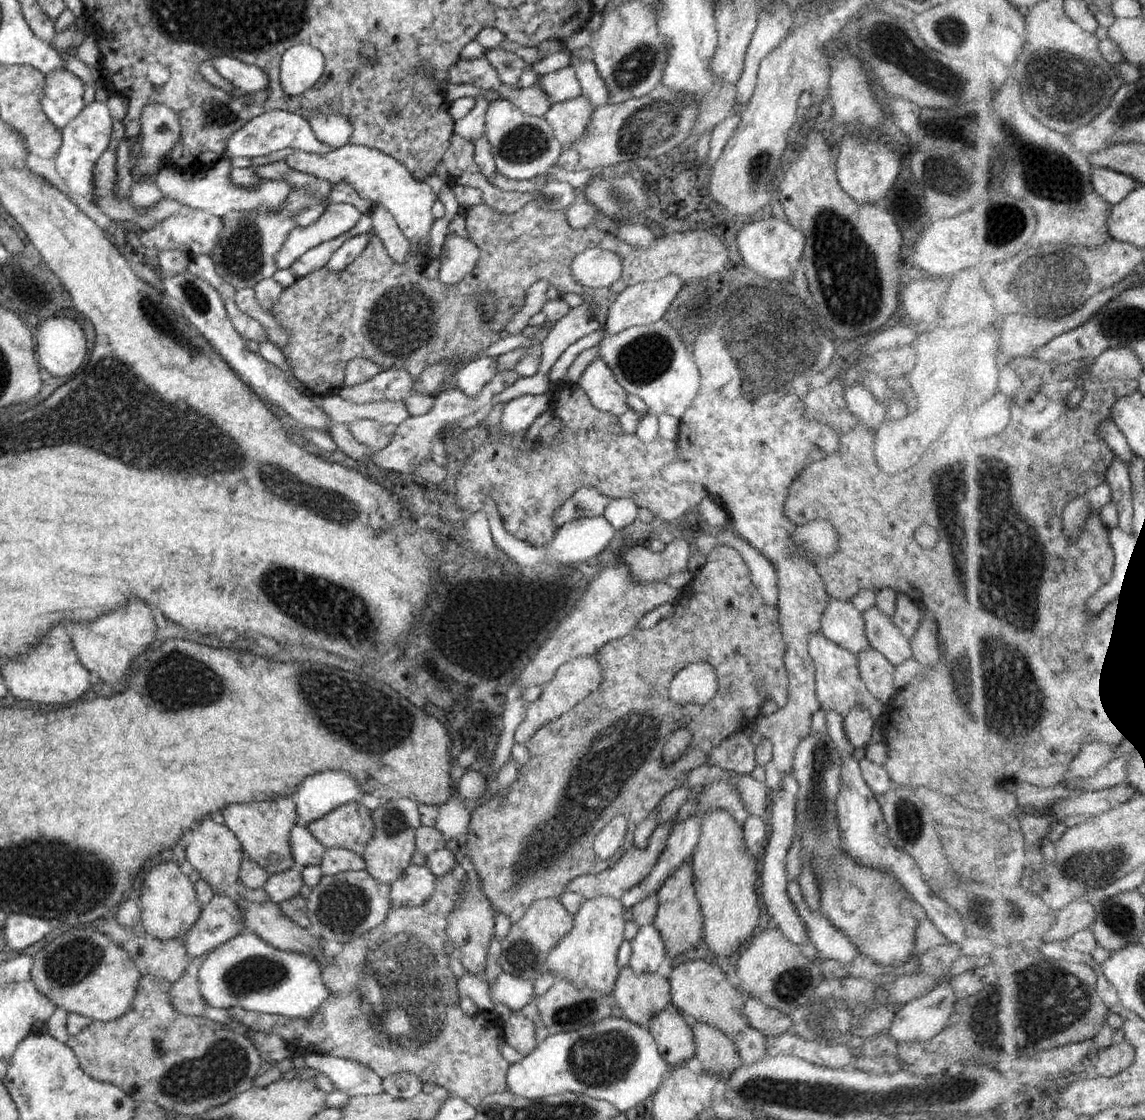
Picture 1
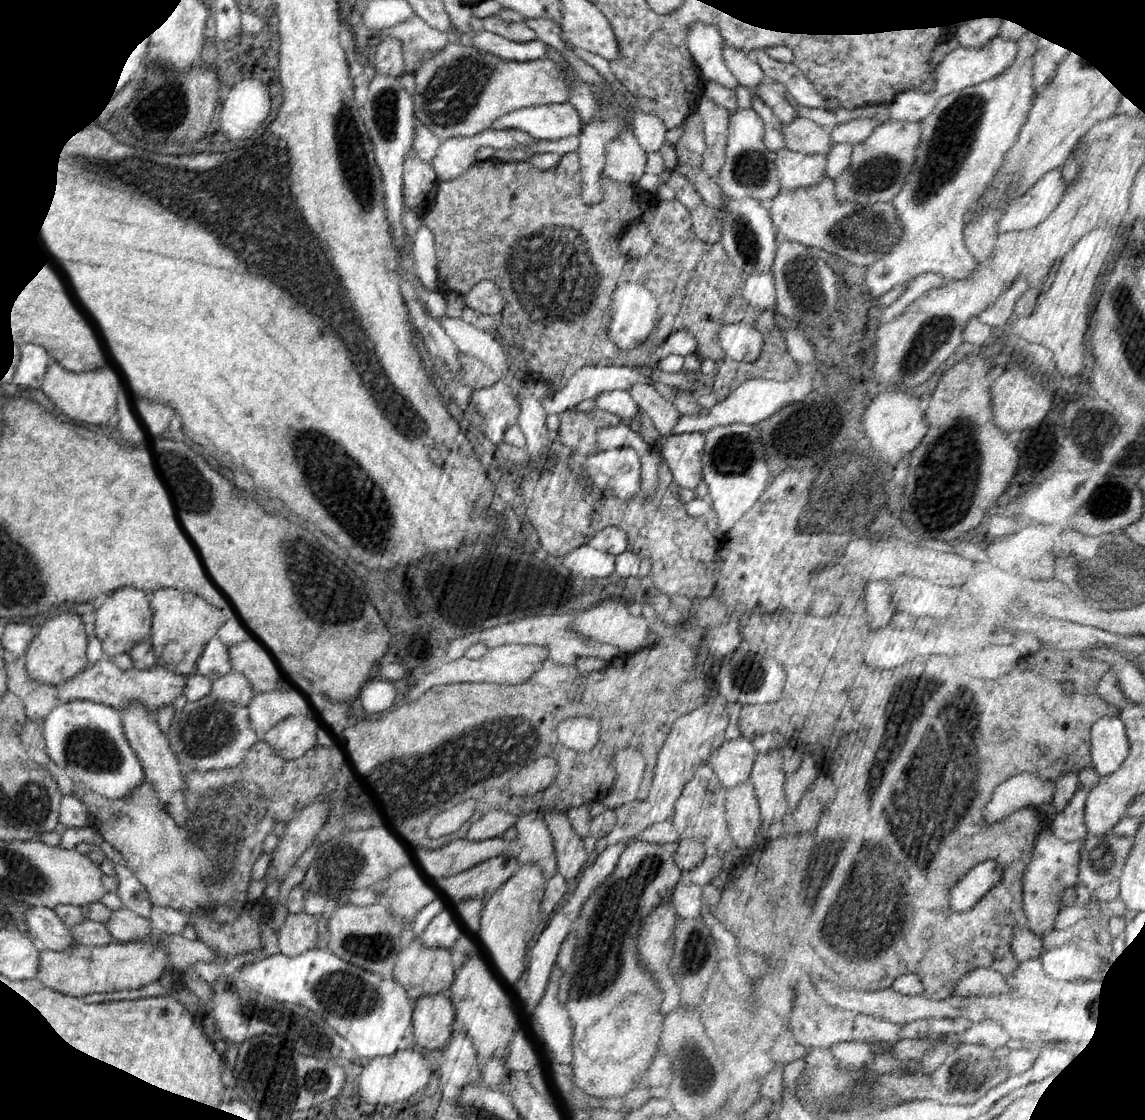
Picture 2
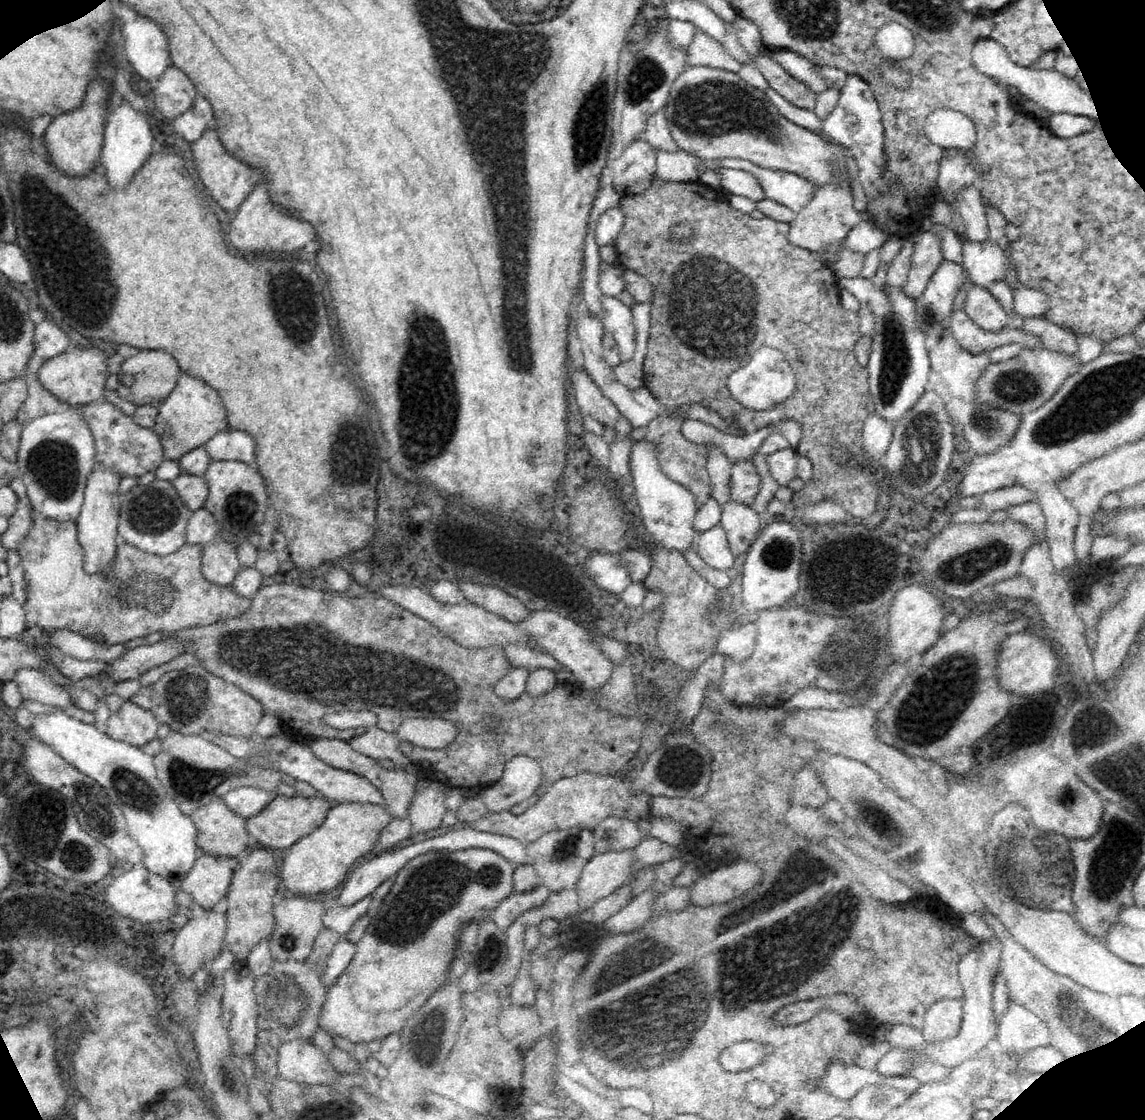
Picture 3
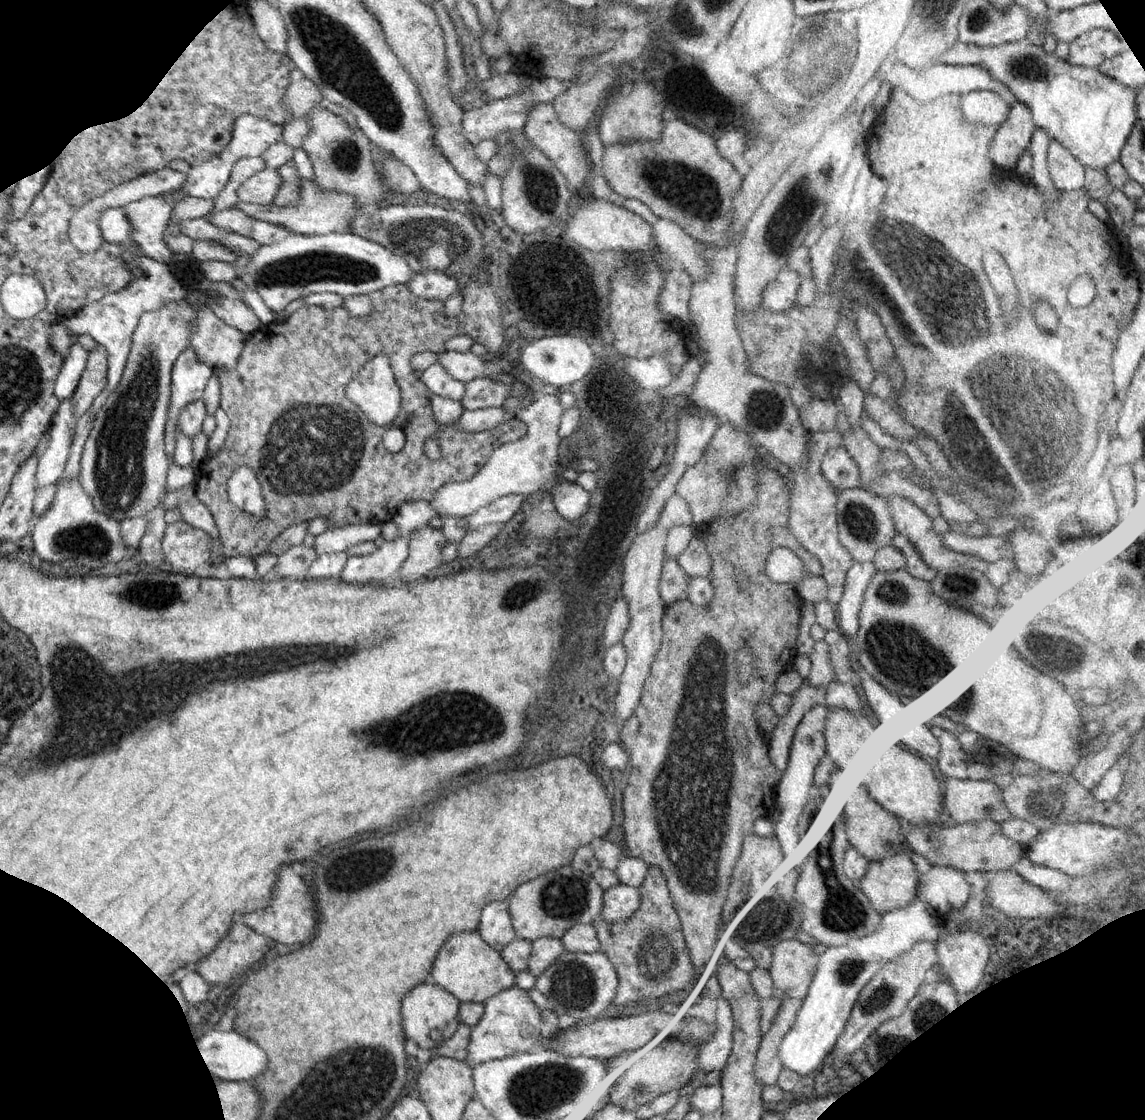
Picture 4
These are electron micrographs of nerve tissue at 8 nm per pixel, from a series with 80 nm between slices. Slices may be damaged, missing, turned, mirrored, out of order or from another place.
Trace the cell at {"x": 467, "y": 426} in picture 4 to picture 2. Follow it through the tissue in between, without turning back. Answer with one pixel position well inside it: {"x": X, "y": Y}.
{"x": 619, "y": 403}

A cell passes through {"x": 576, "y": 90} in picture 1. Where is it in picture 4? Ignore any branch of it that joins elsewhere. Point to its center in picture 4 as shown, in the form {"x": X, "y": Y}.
{"x": 260, "y": 190}

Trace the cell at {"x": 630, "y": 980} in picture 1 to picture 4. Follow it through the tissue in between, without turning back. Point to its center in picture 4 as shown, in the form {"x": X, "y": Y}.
{"x": 890, "y": 883}

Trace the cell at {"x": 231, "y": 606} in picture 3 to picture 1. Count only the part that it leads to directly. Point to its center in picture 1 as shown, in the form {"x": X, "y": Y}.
{"x": 396, "y": 1007}

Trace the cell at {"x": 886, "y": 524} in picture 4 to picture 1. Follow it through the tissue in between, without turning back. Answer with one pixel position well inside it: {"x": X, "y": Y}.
{"x": 839, "y": 684}

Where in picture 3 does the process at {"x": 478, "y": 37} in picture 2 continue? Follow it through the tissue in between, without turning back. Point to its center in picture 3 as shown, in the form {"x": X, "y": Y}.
{"x": 856, "y": 123}

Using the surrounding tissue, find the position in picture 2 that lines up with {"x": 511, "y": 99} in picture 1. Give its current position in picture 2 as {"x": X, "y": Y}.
{"x": 766, "y": 123}

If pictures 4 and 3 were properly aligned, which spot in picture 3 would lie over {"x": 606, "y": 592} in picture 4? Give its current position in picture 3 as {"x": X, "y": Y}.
{"x": 524, "y": 597}

